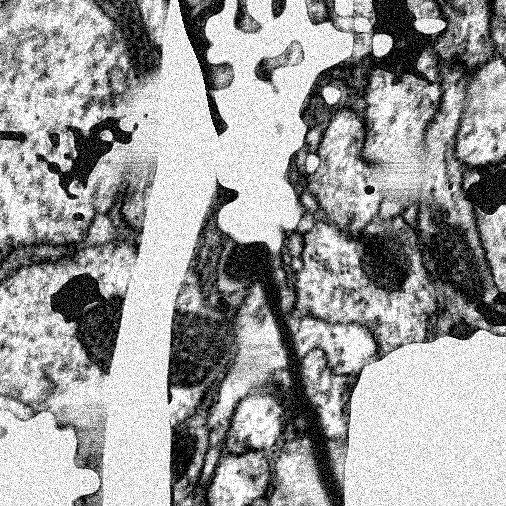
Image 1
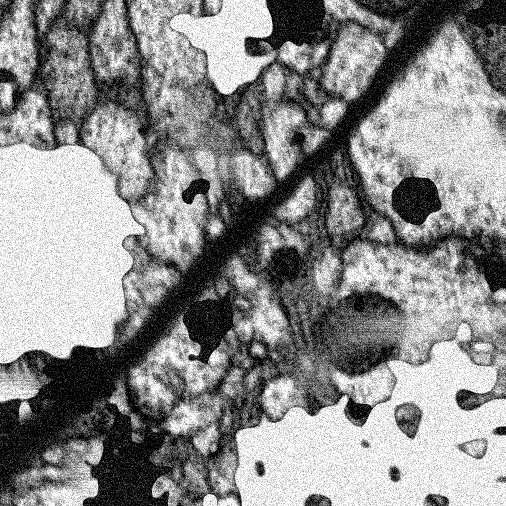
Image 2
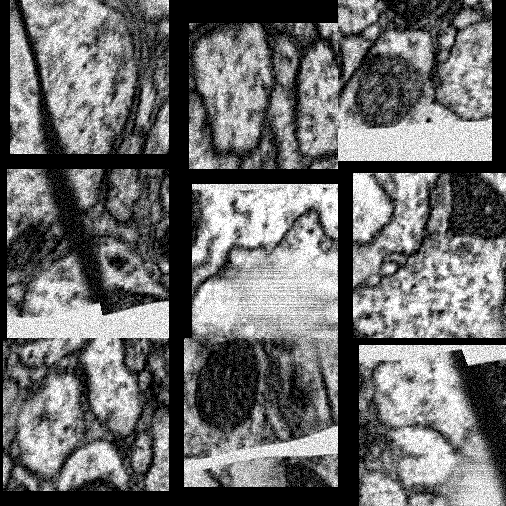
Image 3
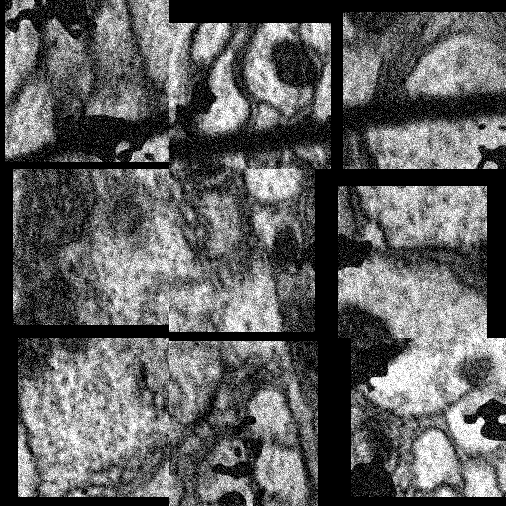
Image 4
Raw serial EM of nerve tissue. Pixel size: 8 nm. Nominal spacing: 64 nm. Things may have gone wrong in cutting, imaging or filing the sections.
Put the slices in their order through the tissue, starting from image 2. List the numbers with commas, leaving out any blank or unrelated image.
2, 4, 1, 3

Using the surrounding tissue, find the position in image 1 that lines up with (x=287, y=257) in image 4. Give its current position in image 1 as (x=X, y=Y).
(x=237, y=278)

